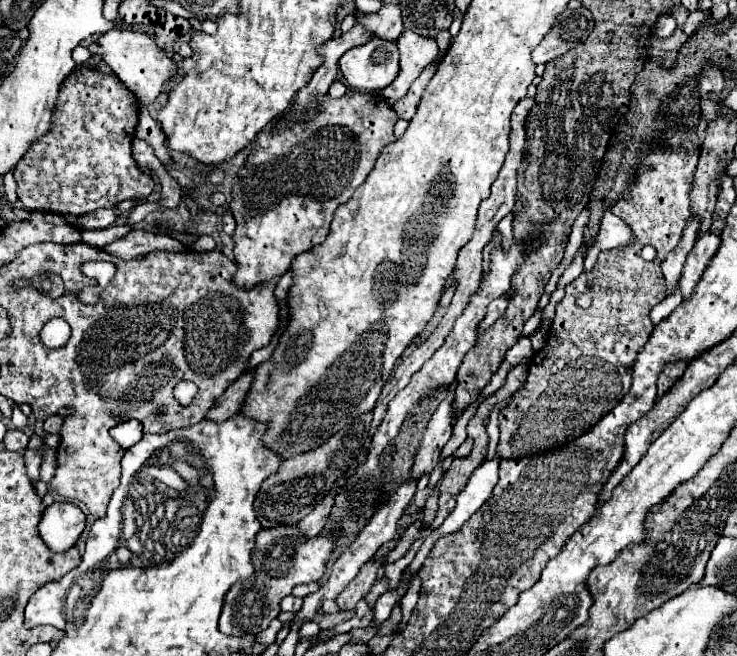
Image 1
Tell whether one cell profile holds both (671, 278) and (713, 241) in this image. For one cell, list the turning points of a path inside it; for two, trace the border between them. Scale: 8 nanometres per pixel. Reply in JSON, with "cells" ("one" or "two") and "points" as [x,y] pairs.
{"cells":"two","points":[[679,284],[682,269],[686,264],[690,251],[694,248],[697,236]]}

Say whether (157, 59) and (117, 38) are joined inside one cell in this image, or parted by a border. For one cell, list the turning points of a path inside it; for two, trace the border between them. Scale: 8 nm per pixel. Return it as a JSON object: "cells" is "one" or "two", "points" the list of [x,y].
{"cells":"one","points":[[122,61]]}

